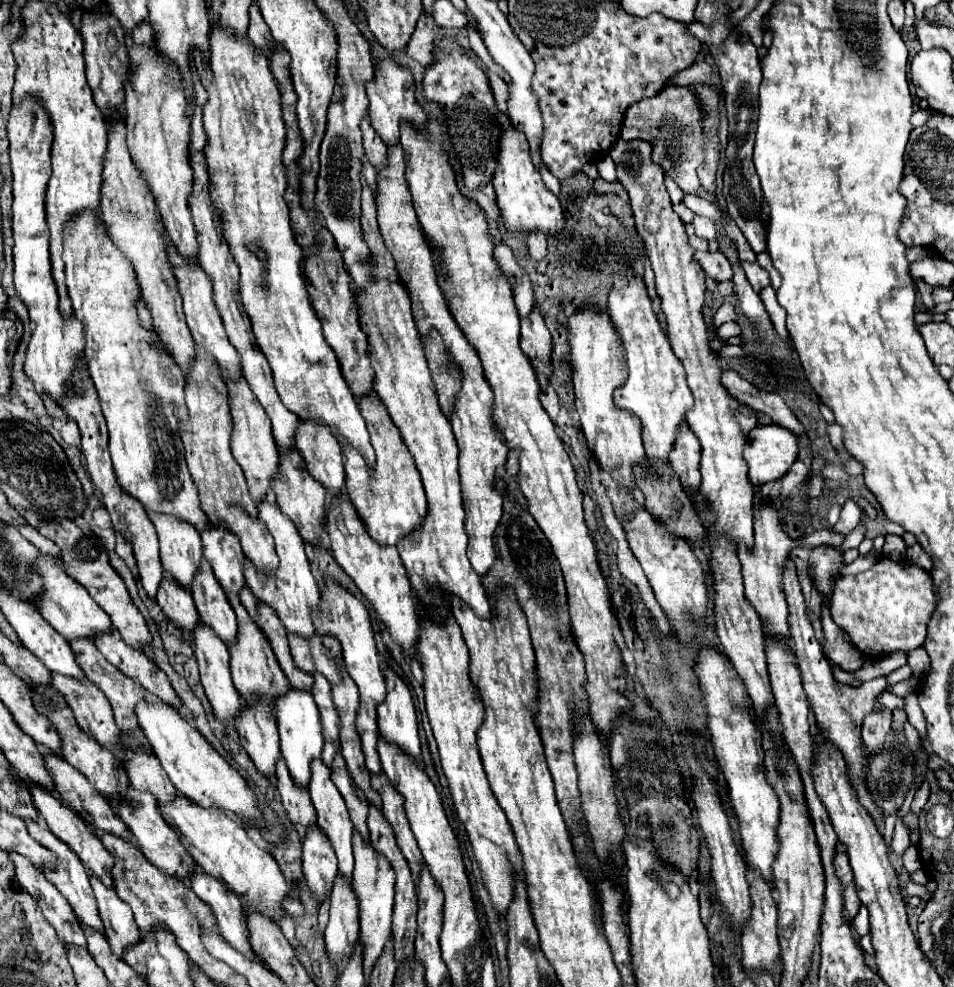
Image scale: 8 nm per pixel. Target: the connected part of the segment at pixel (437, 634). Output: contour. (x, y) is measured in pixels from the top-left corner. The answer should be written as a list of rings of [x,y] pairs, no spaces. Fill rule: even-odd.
[[[428,618],[422,622],[422,638],[418,654],[424,666],[424,692],[426,692],[426,712],[434,738],[438,742],[442,770],[448,780],[448,788],[458,812],[460,822],[466,826],[474,858],[478,862],[482,882],[488,890],[490,902],[498,918],[506,918],[512,900],[516,898],[516,882],[524,882],[524,862],[520,848],[516,844],[512,826],[494,798],[482,760],[478,754],[476,732],[484,722],[484,704],[480,700],[478,688],[470,678],[470,652],[464,644],[460,626],[448,622],[448,626],[432,626]]]

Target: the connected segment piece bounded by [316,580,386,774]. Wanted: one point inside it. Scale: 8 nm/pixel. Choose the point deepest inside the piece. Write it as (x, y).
(342, 616)

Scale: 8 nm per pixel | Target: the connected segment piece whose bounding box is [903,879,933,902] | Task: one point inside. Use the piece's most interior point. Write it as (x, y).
(912, 889)

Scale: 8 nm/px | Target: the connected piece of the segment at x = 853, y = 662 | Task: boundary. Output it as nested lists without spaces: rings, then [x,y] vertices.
[[[828,610],[822,612],[822,630],[824,630],[824,642],[826,642],[826,648],[824,648],[826,658],[840,664],[842,670],[846,672],[854,672],[864,664],[864,656],[848,642],[848,636],[832,622]]]

